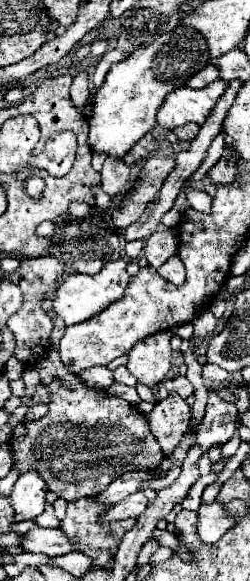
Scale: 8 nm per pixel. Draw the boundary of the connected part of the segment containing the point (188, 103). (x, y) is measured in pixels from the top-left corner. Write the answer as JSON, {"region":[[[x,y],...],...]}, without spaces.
{"region":[[[218,79],[204,89],[188,89],[180,87],[172,91],[164,105],[158,111],[158,125],[164,129],[172,129],[186,123],[204,123],[208,115],[212,113],[212,107],[216,107],[216,99],[228,89],[228,83]]]}

